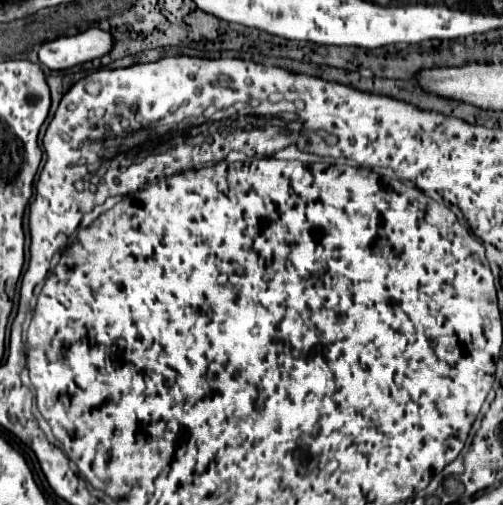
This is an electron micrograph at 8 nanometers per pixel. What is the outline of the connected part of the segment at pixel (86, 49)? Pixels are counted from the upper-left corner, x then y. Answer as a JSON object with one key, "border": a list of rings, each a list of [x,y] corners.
{"border":[[[87,29],[81,35],[59,37],[43,43],[39,49],[39,61],[49,69],[69,69],[73,65],[103,57],[109,47],[113,47],[109,33],[101,29]]]}

